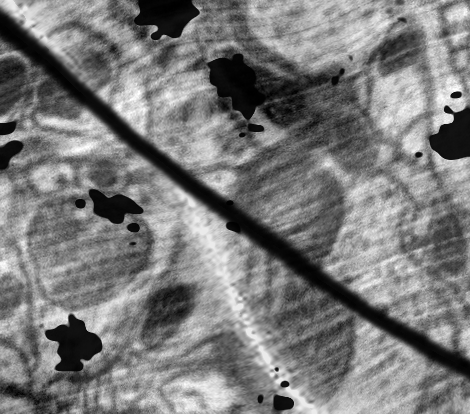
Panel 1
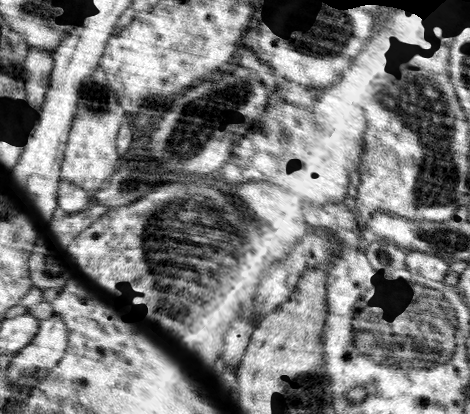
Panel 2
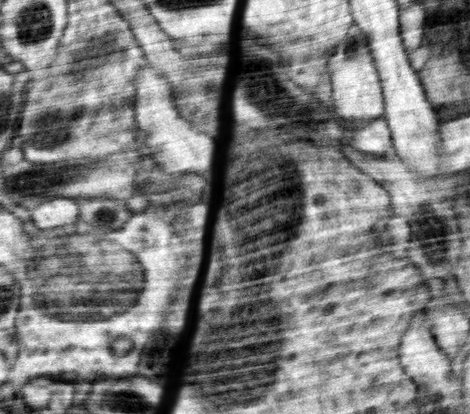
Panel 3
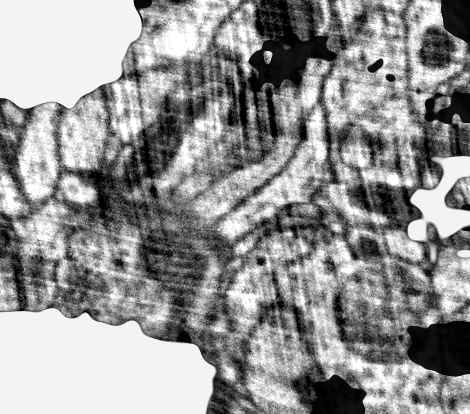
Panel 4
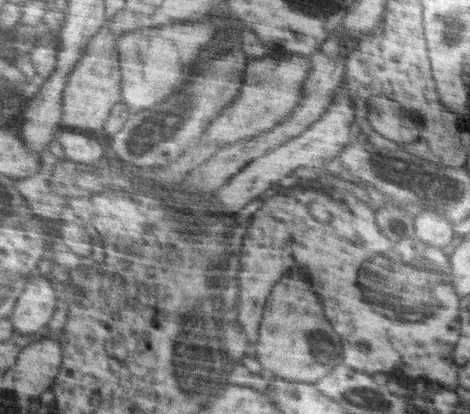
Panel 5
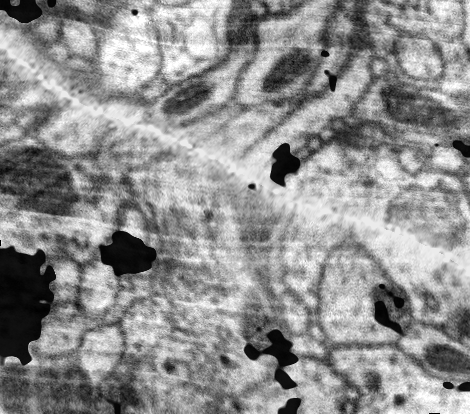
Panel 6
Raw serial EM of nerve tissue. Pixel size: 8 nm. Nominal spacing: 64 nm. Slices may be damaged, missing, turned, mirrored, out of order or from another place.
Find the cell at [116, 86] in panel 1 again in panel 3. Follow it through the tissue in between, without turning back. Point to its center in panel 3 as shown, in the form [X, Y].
[179, 147]

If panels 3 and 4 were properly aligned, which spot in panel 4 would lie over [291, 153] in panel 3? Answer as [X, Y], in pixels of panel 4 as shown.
[143, 218]

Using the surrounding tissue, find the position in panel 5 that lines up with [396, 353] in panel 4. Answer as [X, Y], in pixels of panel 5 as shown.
[415, 321]

